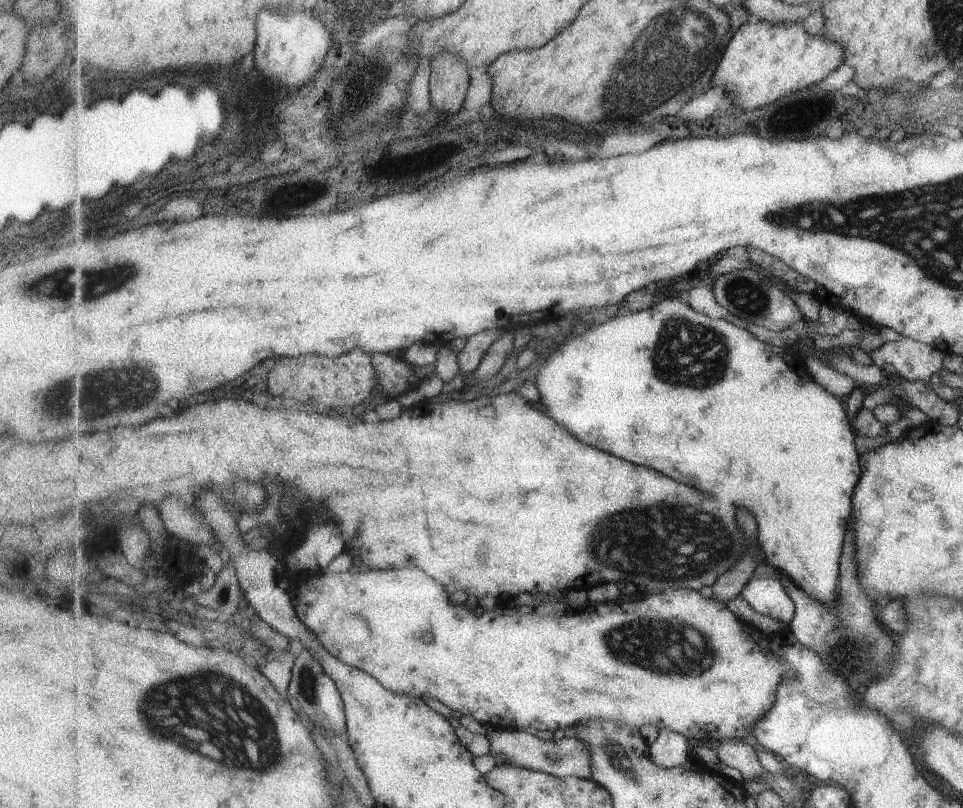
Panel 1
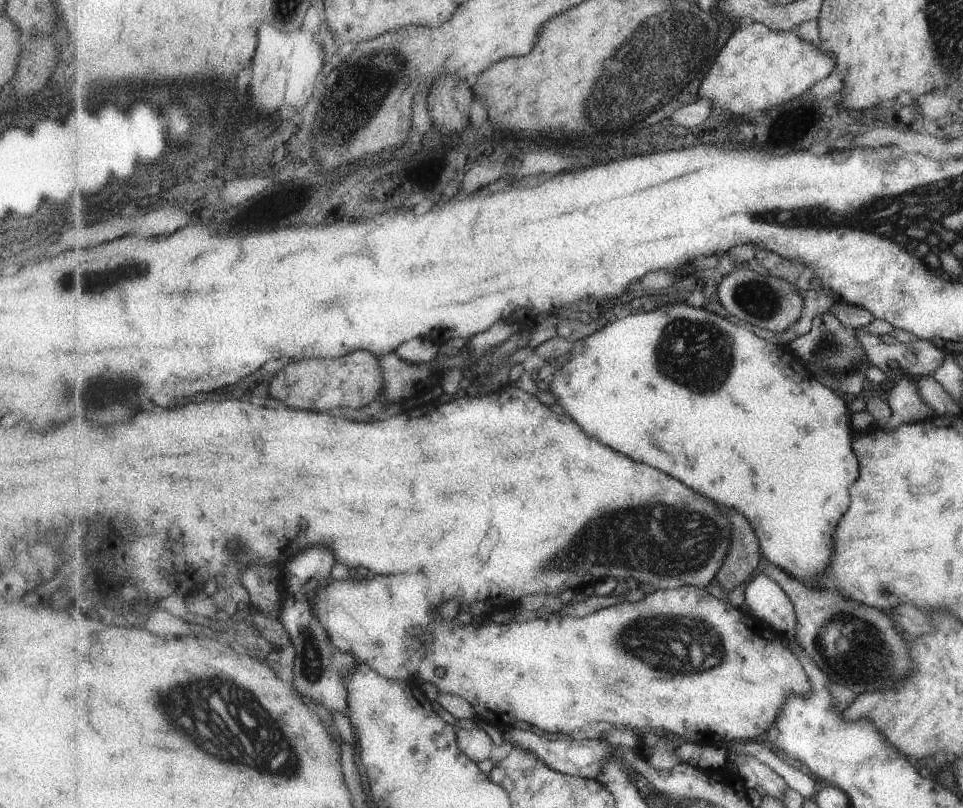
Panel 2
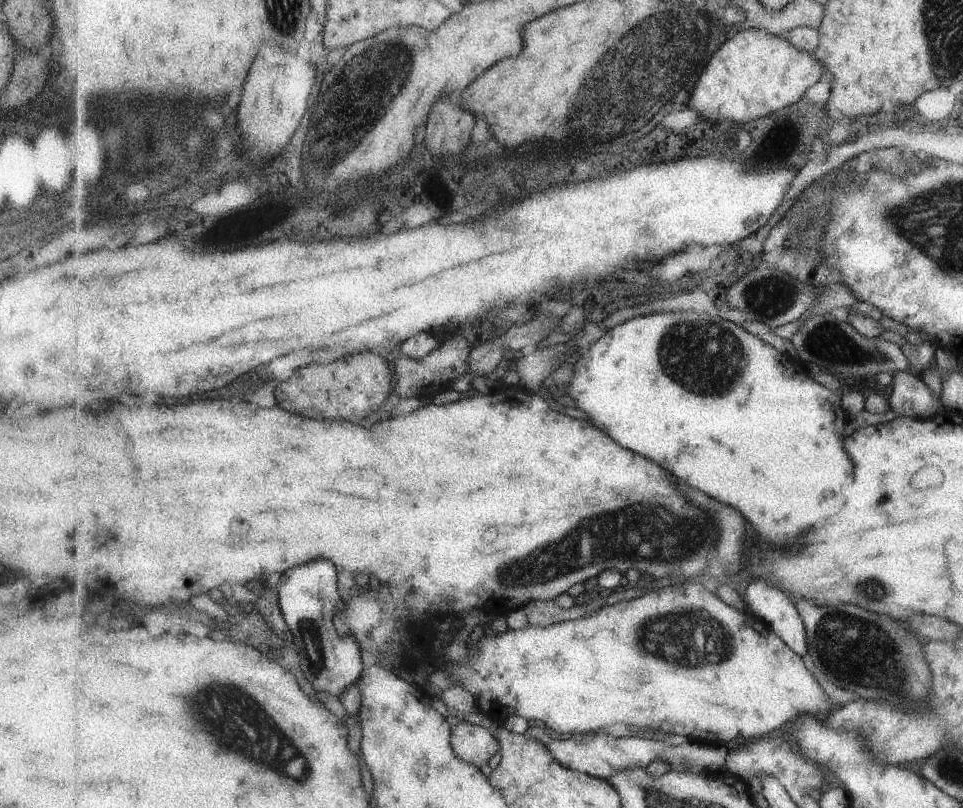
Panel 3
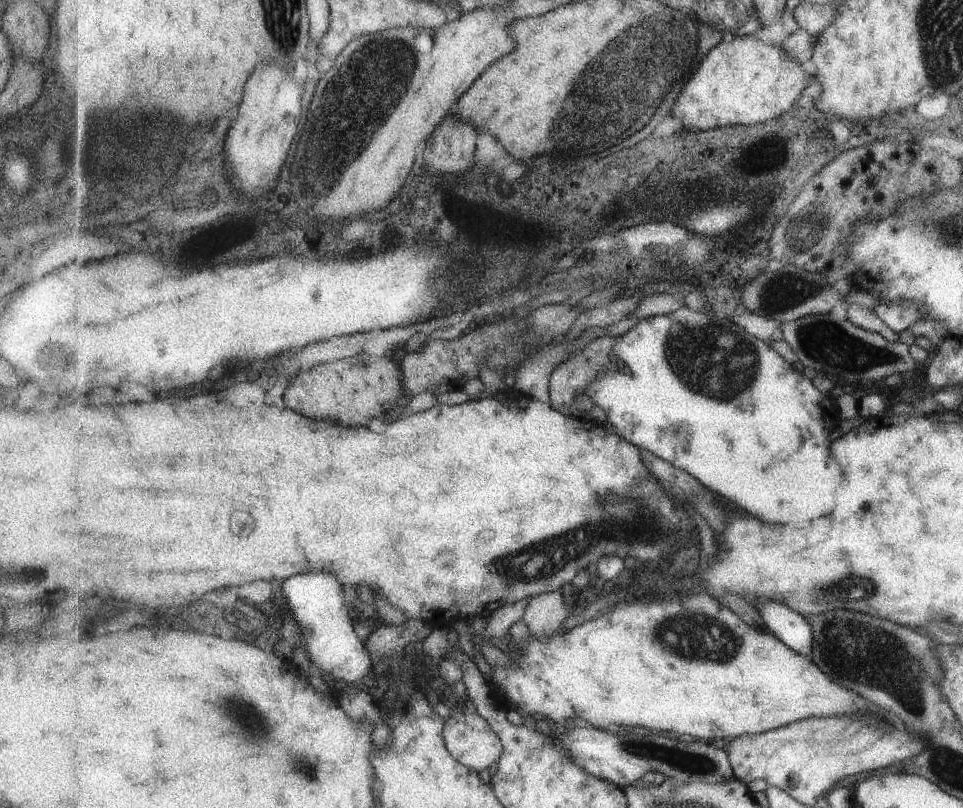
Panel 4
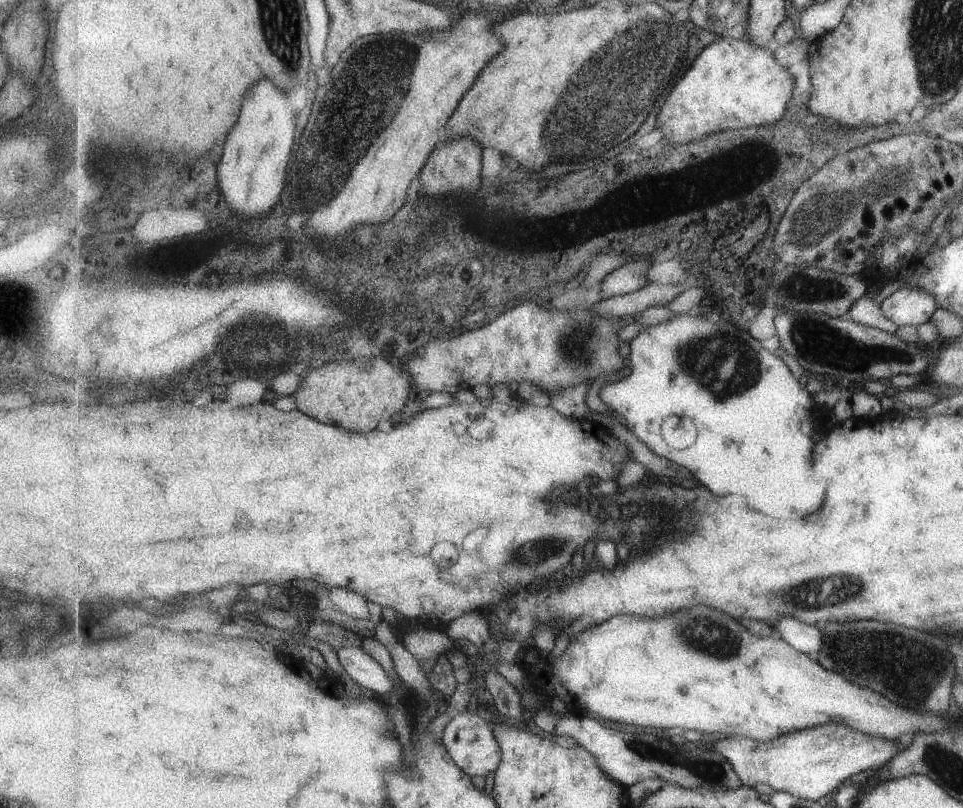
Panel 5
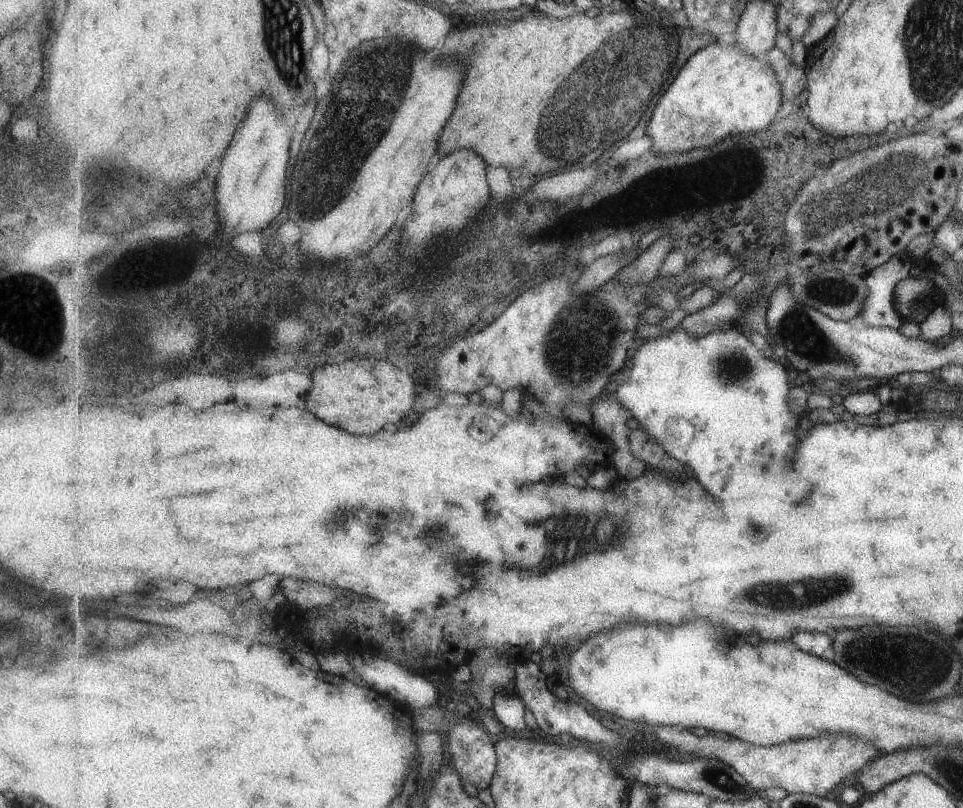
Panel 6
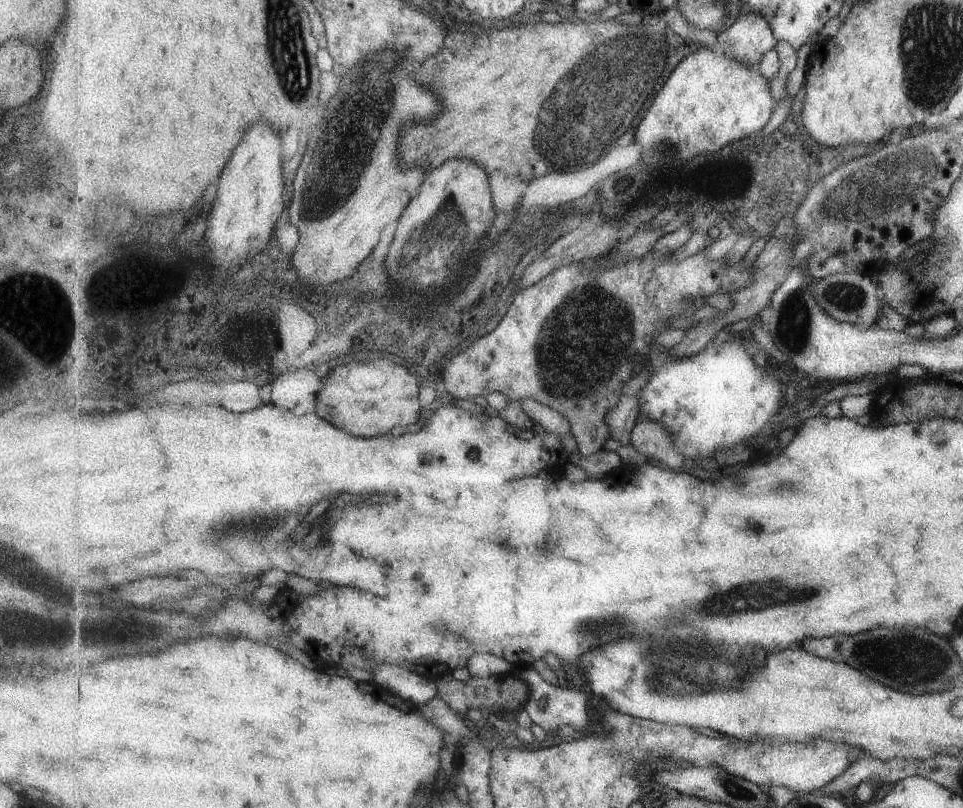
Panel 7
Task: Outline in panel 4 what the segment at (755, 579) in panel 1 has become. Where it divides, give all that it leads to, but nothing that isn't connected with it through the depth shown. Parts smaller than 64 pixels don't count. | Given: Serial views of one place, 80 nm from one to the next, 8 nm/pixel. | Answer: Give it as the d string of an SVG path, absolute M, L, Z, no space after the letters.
M777 601L757 603L757 608L768 630L793 650L811 657L815 635L808 617Z

